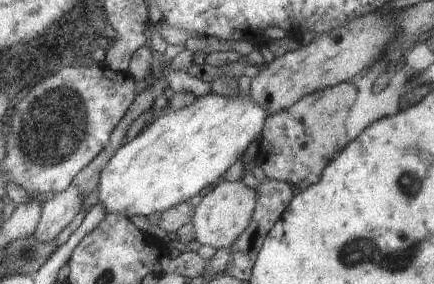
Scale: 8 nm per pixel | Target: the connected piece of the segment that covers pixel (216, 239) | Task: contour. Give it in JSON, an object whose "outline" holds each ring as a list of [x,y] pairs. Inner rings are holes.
{"outline":[[[222,181],[211,188],[199,201],[199,205],[193,208],[193,219],[190,222],[195,229],[195,240],[217,250],[231,247],[252,223],[257,205],[258,196],[255,189],[246,186],[243,181]]]}

